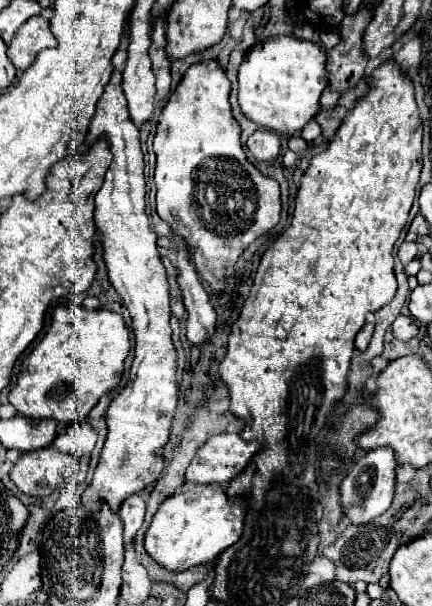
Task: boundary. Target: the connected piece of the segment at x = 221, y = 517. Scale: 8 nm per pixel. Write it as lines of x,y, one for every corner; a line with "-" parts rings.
218,484
188,486
174,496
168,496
152,518
146,532
146,552
164,568
182,572
198,564
212,562
228,546
238,542
244,528
246,500
242,496
230,498

